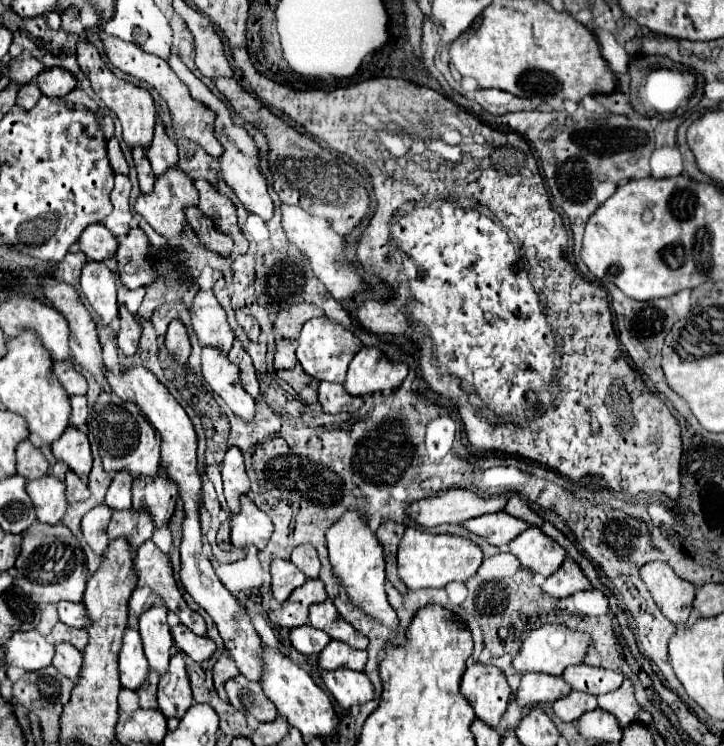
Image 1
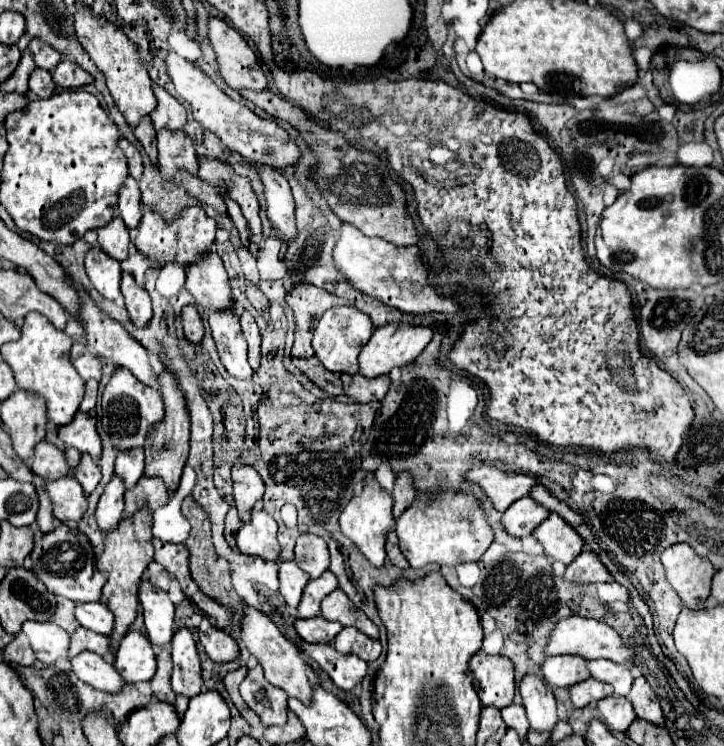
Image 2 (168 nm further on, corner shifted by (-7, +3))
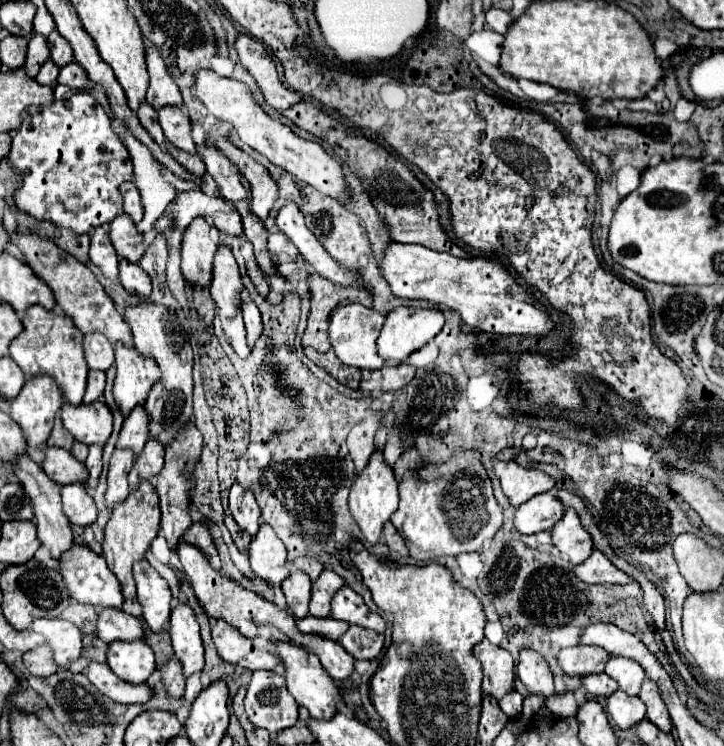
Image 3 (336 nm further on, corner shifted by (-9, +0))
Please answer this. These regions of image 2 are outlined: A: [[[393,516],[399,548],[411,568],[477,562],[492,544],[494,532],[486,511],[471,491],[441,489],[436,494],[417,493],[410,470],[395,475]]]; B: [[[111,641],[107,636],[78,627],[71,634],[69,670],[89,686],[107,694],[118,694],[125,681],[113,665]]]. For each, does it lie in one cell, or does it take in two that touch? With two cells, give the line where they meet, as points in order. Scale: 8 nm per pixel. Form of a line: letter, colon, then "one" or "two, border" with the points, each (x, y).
A: two, border (417, 493), (407, 506), (395, 519)
B: two, border (68, 659), (81, 651), (88, 650), (109, 660)

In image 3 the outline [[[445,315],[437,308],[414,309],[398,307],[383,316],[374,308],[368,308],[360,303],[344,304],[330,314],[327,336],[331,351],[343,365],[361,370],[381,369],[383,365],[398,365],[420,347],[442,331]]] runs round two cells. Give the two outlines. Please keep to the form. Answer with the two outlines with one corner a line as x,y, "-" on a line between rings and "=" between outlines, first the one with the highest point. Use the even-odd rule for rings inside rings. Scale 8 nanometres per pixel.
360,303
344,304
330,314
327,328
327,336
331,351
343,365
355,367
361,370
381,369
385,361
379,357
376,341
384,326
385,316
374,308
368,308
=
398,307
385,316
384,326
377,338
377,352
385,361
385,365
398,365
406,361
406,358
420,347
424,347
429,341
442,331
445,324
445,315
437,308
414,309
411,307

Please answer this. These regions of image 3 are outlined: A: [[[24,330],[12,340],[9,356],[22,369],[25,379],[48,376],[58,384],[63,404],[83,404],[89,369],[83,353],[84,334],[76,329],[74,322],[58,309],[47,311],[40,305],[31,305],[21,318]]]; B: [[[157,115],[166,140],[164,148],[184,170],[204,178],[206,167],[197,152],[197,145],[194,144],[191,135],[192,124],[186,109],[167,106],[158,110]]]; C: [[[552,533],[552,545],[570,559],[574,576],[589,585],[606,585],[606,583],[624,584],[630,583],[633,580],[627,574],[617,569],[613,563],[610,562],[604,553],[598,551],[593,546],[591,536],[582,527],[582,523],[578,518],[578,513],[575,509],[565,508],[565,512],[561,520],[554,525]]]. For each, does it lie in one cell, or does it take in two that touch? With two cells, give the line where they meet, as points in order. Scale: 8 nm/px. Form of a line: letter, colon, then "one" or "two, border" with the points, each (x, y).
A: one
B: two, border (166, 141), (186, 153), (197, 153)
C: two, border (594, 547), (586, 558), (572, 567)

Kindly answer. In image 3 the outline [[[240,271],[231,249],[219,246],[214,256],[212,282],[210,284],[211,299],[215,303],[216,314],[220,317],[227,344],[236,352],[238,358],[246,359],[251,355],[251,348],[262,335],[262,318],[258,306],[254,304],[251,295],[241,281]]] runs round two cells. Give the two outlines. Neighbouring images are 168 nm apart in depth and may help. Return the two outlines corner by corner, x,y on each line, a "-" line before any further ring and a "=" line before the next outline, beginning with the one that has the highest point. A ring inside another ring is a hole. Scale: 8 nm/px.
219,246
214,256
212,282
209,291
211,299
215,303
216,314
220,317
222,330
224,336
227,338
227,344
236,352
238,358
246,359
251,355
251,348
249,348
247,343
247,331
241,308
241,293
245,288
242,284
240,274
235,255
233,255
231,249
=
247,290
241,293
241,308
247,331
247,343
249,348
254,348
256,341
262,335
263,326
260,310

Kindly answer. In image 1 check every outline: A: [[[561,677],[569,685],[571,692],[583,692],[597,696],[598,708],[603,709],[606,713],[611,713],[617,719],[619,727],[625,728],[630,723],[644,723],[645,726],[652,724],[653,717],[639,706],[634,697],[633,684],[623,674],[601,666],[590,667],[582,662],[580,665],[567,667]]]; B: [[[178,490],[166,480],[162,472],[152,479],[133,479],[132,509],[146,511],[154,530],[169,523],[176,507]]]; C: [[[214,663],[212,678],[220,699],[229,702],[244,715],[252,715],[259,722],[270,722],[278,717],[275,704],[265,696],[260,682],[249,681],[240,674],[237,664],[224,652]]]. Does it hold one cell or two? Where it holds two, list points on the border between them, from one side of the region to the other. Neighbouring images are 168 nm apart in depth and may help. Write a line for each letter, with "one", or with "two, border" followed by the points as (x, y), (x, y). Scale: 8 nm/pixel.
A: two, border (625, 678), (616, 689), (597, 696)
B: one
C: two, border (239, 674), (232, 676), (224, 683), (223, 687), (228, 701)

